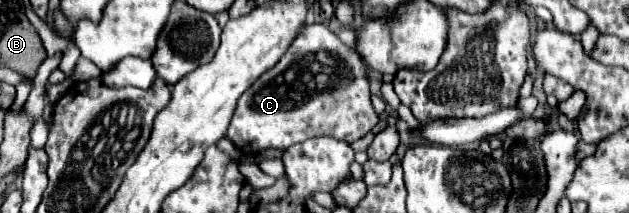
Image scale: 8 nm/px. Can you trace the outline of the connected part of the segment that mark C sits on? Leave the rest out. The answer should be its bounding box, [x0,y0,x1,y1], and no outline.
[226,24,378,154]

